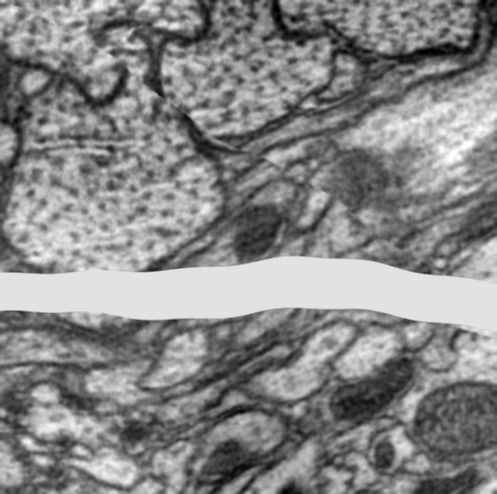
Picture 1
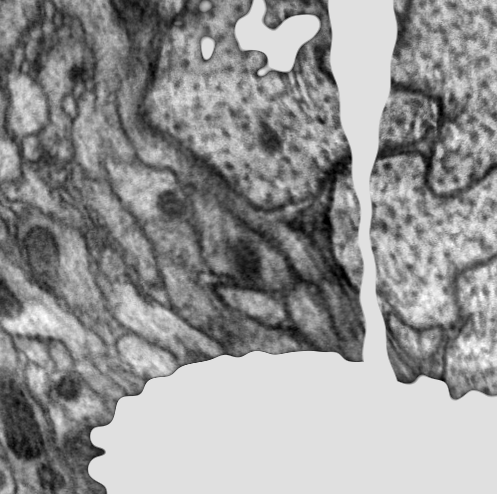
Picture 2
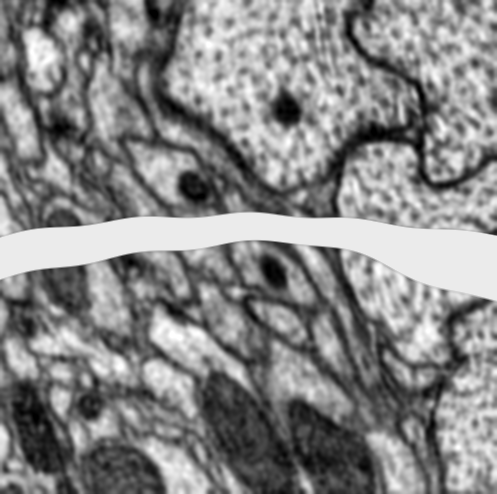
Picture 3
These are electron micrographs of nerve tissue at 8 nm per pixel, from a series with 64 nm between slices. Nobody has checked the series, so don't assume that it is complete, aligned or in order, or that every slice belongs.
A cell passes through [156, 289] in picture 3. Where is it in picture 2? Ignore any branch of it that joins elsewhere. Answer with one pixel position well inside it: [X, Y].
[111, 264]

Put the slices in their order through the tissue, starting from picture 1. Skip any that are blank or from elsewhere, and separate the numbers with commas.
1, 2, 3

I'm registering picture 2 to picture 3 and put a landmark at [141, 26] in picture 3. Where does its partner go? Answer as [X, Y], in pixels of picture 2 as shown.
[124, 63]

